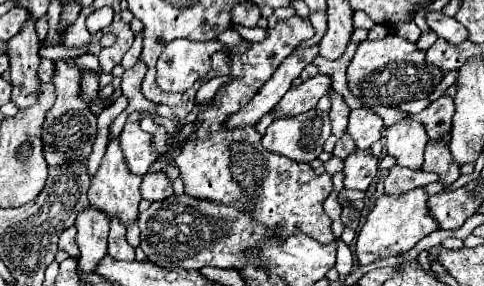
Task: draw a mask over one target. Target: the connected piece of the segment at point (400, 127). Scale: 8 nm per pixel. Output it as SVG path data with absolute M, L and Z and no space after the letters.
M402 118L400 122L386 128L386 148L388 154L398 160L400 166L420 168L424 162L424 148L428 142L428 134L422 122Z

